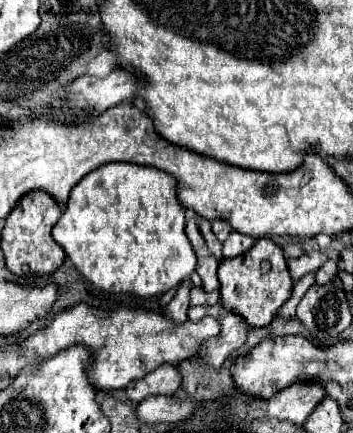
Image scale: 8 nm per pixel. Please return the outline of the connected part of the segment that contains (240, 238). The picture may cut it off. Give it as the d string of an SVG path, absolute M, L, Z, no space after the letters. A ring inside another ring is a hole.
M232 231L224 243L222 253L224 253L224 257L236 257L236 255L242 255L244 251L248 251L252 245L254 245L254 239L250 235Z

